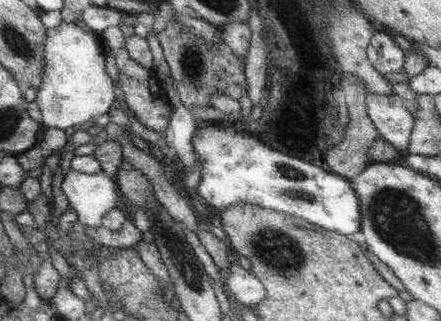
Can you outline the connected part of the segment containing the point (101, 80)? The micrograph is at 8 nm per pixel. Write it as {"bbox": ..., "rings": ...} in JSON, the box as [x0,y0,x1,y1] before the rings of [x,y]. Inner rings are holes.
{"bbox":[35,21,116,130],"rings":[[[62,21],[58,26],[47,30],[43,45],[46,68],[42,72],[35,99],[42,114],[42,124],[66,130],[77,128],[84,122],[94,122],[97,117],[106,114],[116,100],[115,86],[106,73],[106,50],[96,34],[88,34],[76,23]]]}

